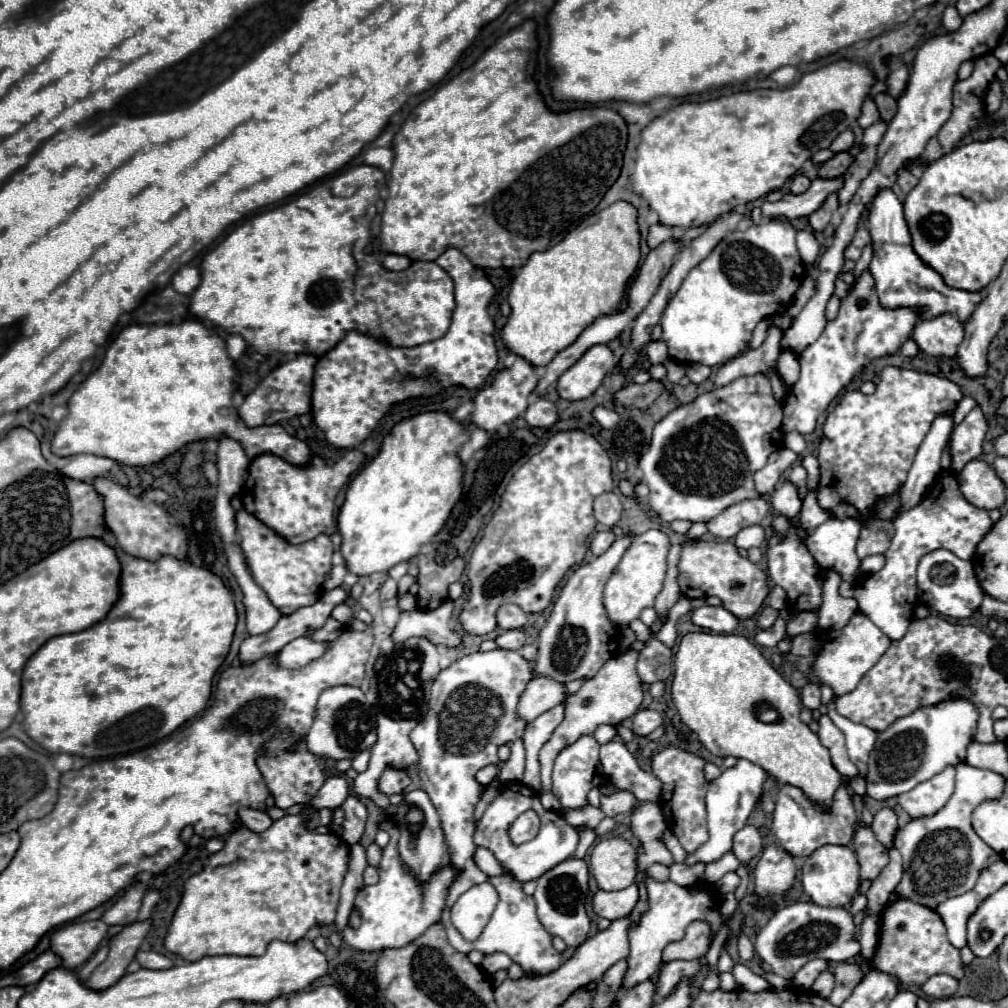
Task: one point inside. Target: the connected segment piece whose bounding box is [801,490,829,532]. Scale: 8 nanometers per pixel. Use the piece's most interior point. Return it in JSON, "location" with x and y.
{"location":[811,516]}

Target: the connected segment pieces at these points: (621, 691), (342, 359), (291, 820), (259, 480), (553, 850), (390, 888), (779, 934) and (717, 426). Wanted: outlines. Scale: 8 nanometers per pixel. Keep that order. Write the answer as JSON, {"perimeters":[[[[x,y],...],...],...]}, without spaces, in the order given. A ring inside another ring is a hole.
{"perimeters":[[[[629,650],[625,654],[619,654],[619,656],[611,658],[595,674],[595,678],[591,678],[589,682],[585,682],[579,688],[577,694],[573,694],[573,696],[569,696],[565,700],[565,720],[555,728],[553,736],[549,738],[549,742],[545,742],[545,746],[539,752],[539,762],[541,762],[541,790],[543,792],[551,790],[551,768],[553,768],[553,762],[555,762],[555,758],[559,756],[559,752],[563,748],[567,748],[569,744],[577,742],[585,734],[593,734],[597,726],[601,726],[601,724],[617,726],[625,718],[631,718],[639,710],[639,706],[643,702],[643,688],[641,688],[639,676],[635,672],[637,656],[639,656],[639,652]]],[[[447,248],[435,262],[449,272],[455,284],[457,306],[447,336],[413,348],[397,348],[381,338],[353,330],[319,358],[313,378],[313,418],[325,432],[327,442],[335,448],[359,446],[395,402],[431,396],[453,384],[479,388],[495,370],[495,322],[489,316],[489,302],[495,296],[495,286],[485,276],[483,268],[473,266],[457,248]]],[[[307,814],[283,816],[265,832],[237,828],[225,842],[225,848],[209,858],[203,872],[185,882],[183,898],[175,910],[165,936],[165,948],[183,956],[187,962],[205,956],[237,954],[261,956],[271,940],[297,942],[313,926],[331,926],[339,902],[339,890],[349,868],[349,846],[337,834],[311,834],[305,828]]],[[[347,450],[333,466],[327,466],[319,456],[311,466],[291,466],[279,456],[261,454],[249,466],[249,476],[241,490],[241,500],[247,512],[281,534],[291,544],[313,540],[319,534],[333,534],[335,526],[335,500],[339,490],[349,482],[351,474],[361,466],[363,454]]],[[[507,784],[507,786],[501,786],[499,796],[489,802],[483,818],[477,822],[475,844],[491,850],[493,856],[503,866],[505,874],[511,874],[519,882],[529,882],[529,880],[537,880],[541,874],[545,874],[545,870],[551,870],[553,866],[557,866],[557,862],[563,862],[565,858],[569,858],[575,852],[577,830],[571,824],[567,824],[559,812],[545,810],[541,806],[539,794],[535,794],[531,788],[527,788],[523,784]],[[525,810],[535,810],[539,814],[541,830],[531,842],[517,846],[509,838],[509,828],[517,820],[517,816],[523,814]]],[[[387,818],[381,824],[383,830],[389,832],[391,840],[383,848],[383,860],[379,864],[379,882],[375,886],[365,886],[357,898],[355,906],[361,910],[361,926],[359,928],[345,928],[343,930],[343,940],[353,948],[361,952],[381,952],[387,948],[401,948],[417,940],[431,924],[439,922],[441,910],[445,906],[445,894],[453,882],[453,870],[445,868],[437,874],[427,884],[417,884],[409,870],[399,862],[397,854],[397,838],[399,830],[397,826]]],[[[795,902],[779,910],[755,940],[755,952],[773,968],[773,974],[793,978],[793,974],[813,958],[827,962],[845,962],[859,956],[861,944],[857,942],[855,916],[843,908],[823,908],[813,902]]],[[[765,374],[743,376],[727,386],[699,394],[691,404],[679,406],[659,420],[653,428],[653,440],[647,454],[641,456],[639,468],[643,472],[639,484],[647,484],[651,490],[651,506],[663,518],[663,522],[689,520],[709,522],[729,506],[759,498],[761,494],[753,486],[753,474],[767,464],[767,458],[777,450],[777,438],[781,434],[783,410],[771,394],[771,384]]]]}

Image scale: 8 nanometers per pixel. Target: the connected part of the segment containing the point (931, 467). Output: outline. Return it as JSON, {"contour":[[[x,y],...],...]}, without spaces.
{"contour":[[[941,416],[933,422],[929,434],[925,436],[923,444],[919,446],[919,452],[915,456],[915,462],[909,470],[907,482],[901,488],[901,498],[899,498],[899,508],[897,514],[905,510],[915,508],[931,490],[931,486],[935,484],[937,476],[941,474],[941,454],[943,448],[947,446],[947,436],[953,430],[953,418],[951,416]]]}

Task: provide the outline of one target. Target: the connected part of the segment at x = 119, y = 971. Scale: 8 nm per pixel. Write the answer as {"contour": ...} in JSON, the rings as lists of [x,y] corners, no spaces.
{"contour":[[[149,920],[145,924],[131,924],[121,934],[111,938],[109,940],[111,950],[109,950],[107,960],[101,966],[95,968],[95,972],[89,976],[85,986],[89,990],[101,992],[101,990],[107,990],[113,984],[117,984],[125,976],[131,960],[135,958],[135,954],[139,950],[139,944],[143,942],[149,926],[151,926]]]}

